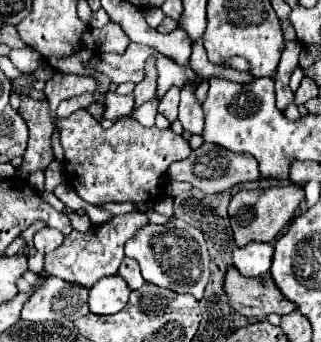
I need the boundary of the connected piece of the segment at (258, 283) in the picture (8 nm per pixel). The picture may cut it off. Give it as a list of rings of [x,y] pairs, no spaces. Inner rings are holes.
[[[230,268],[224,280],[224,290],[230,296],[230,306],[246,318],[266,318],[268,314],[282,316],[298,308],[278,292],[270,274],[246,278],[236,268]]]

